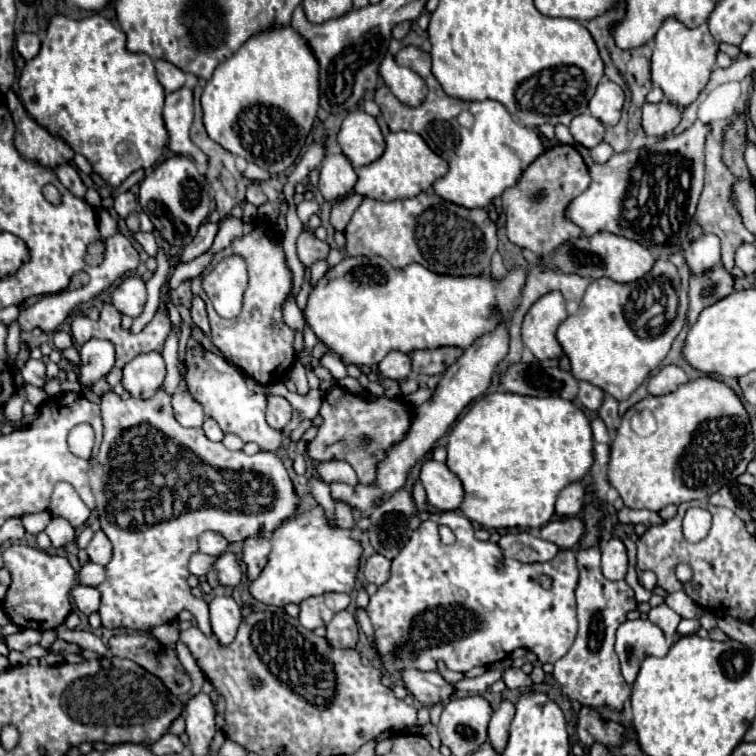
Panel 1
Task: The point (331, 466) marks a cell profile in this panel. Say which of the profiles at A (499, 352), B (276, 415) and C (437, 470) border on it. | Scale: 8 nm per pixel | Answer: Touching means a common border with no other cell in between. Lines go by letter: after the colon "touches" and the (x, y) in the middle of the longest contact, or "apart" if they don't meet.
A: touches (344, 482)
B: apart
C: apart

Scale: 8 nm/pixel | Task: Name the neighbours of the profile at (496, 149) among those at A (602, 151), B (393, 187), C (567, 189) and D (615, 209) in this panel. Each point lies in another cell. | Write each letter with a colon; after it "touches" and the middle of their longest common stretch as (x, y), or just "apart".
A: apart
B: touches (429, 149)
C: touches (523, 172)
D: apart

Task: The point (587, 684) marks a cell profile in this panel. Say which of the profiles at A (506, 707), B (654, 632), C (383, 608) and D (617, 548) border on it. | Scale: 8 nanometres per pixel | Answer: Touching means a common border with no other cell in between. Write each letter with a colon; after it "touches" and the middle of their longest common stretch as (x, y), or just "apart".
A: apart
B: touches (617, 654)
C: touches (576, 607)
D: touches (601, 569)

